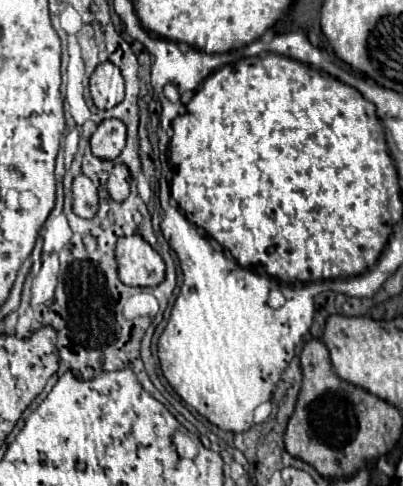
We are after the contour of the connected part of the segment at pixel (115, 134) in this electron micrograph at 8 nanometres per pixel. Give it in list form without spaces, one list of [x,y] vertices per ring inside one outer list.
[[[106,118],[100,122],[90,138],[92,154],[102,160],[114,160],[126,144],[126,126],[118,118]]]

